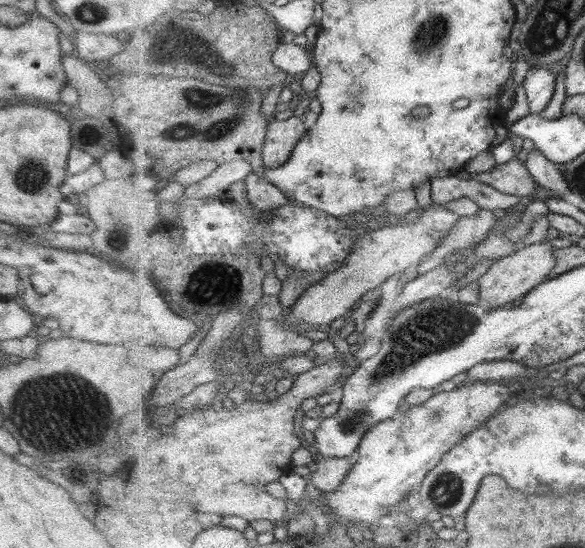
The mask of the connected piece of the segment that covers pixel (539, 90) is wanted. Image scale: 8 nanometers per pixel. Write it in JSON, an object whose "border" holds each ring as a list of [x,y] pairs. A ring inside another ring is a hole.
{"border":[[[533,67],[527,73],[525,82],[528,101],[532,113],[543,113],[557,91],[557,75],[547,67]]]}

